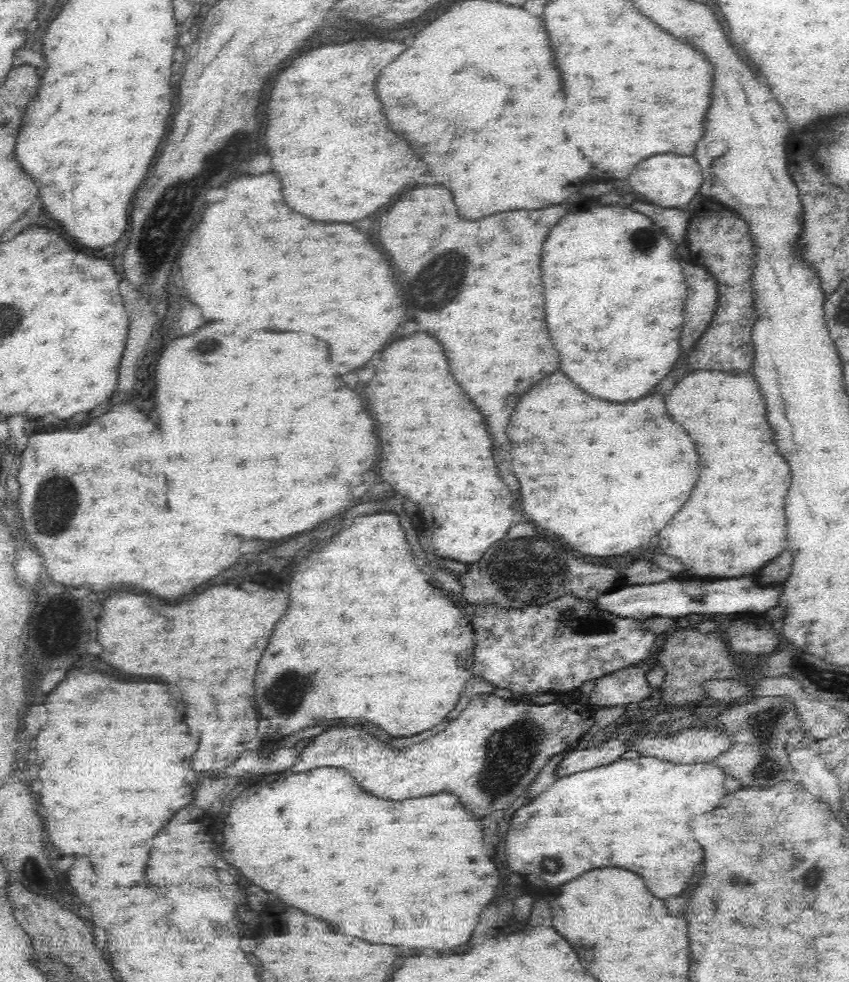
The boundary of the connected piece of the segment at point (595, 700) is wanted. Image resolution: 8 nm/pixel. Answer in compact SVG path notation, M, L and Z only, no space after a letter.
M629 665L621 671L596 680L596 686L588 695L591 704L607 706L640 703L650 698L659 688L650 688L647 673L637 665Z

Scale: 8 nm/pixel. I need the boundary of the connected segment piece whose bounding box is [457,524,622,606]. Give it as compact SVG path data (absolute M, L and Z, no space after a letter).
M532 524L512 526L510 532L498 540L498 544L492 544L478 562L468 564L466 572L457 574L458 581L464 584L464 596L472 603L488 600L502 606L526 606L544 604L564 592L576 592L578 596L597 599L600 594L622 585L618 582L622 575L616 570L584 564L566 550L558 550L558 546L554 548L554 542L558 542L554 534L550 536L546 532L538 532Z

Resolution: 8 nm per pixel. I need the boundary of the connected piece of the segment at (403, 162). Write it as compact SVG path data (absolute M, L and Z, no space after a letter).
M362 40L362 42L350 42L350 44L342 44L342 46L324 46L324 48L318 48L318 50L312 50L308 52L306 56L298 58L292 62L290 68L286 68L274 82L274 88L270 90L270 98L268 98L268 126L266 126L266 132L264 132L264 146L268 150L268 156L272 160L270 164L270 172L278 174L280 182L282 182L282 196L286 200L286 204L306 216L306 218L312 218L316 222L344 222L344 224L350 224L350 222L356 222L356 220L362 220L370 214L374 214L382 204L386 204L394 194L402 192L408 184L414 182L414 176L420 176L426 172L426 166L418 160L418 156L414 152L410 152L408 144L398 138L392 130L388 130L388 124L384 120L384 114L382 114L382 106L374 94L374 80L378 76L378 72L390 64L398 54L402 54L406 50L406 46L402 44L394 44L394 42L378 42L378 40Z

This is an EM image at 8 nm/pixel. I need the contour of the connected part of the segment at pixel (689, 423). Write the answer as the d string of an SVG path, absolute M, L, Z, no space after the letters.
M692 370L688 372L678 384L676 388L670 392L670 396L666 398L666 410L670 414L670 418L674 422L678 422L692 438L698 454L700 454L700 478L698 484L690 496L690 500L682 506L682 510L672 516L670 524L666 524L666 528L662 528L662 532L658 534L660 538L660 550L668 556L676 556L680 558L686 568L690 568L690 576L702 576L709 579L738 578L754 574L758 568L762 568L768 560L774 560L782 550L786 550L786 518L784 518L784 496L788 490L788 470L786 470L786 462L782 462L772 446L772 432L766 426L764 420L764 400L762 394L758 390L758 384L754 382L750 372L740 372L740 374L726 374L726 372L716 372L716 370Z

